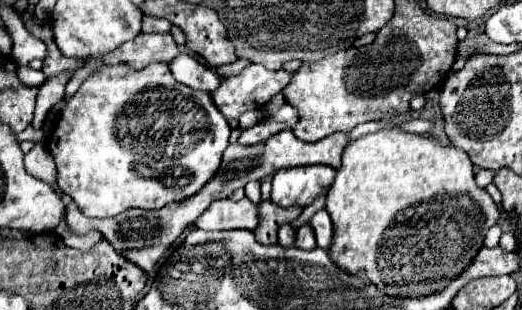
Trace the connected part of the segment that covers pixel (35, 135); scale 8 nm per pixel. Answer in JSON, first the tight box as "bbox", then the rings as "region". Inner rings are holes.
{"bbox":[17,125,44,144],"region":[[[31,125],[21,133],[17,134],[17,140],[19,141],[19,144],[26,140],[31,140],[35,143],[41,142],[43,137],[44,137],[43,130],[42,129],[34,130]]]}

